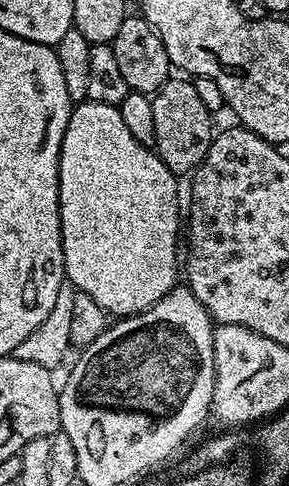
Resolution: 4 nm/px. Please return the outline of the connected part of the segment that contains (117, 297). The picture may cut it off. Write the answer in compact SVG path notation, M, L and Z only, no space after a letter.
M86 100L71 111L58 159L58 213L66 280L111 317L140 314L179 283L178 180L157 152L132 138L118 107Z

